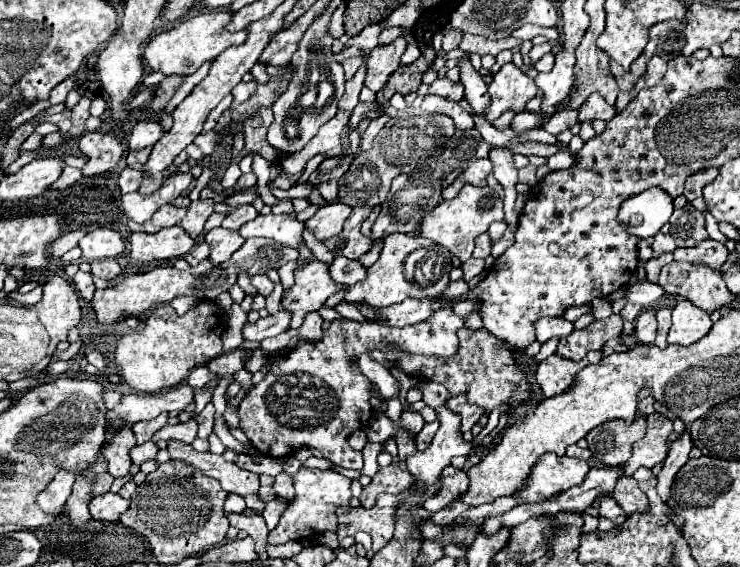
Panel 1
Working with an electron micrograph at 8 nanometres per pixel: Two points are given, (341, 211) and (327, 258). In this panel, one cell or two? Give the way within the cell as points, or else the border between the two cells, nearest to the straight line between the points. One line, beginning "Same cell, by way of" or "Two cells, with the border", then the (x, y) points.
Two cells, with the border (306, 229), (309, 232), (311, 232), (311, 234), (313, 234), (313, 236), (315, 236), (317, 240), (324, 241)

